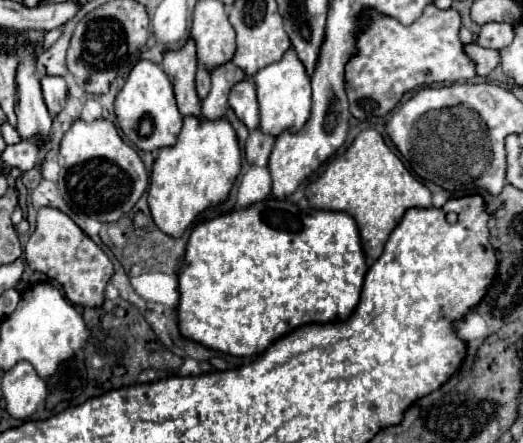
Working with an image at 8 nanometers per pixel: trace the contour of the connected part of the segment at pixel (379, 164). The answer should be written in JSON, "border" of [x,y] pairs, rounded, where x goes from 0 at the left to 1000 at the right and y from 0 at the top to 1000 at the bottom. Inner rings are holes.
{"border":[[[702,289],[652,352],[641,352],[641,361],[625,370],[621,388],[602,411],[587,415],[583,442],[595,470],[675,488],[702,596],[713,596],[728,578],[748,519],[782,470],[824,470],[824,433],[790,395],[765,354],[744,339],[732,307],[721,293]]]}

